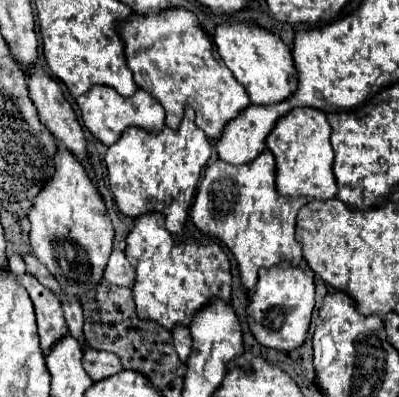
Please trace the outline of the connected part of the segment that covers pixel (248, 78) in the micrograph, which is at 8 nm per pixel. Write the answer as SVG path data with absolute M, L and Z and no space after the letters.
M237 22L237 24L219 24L213 42L217 44L217 50L227 64L227 68L233 72L237 82L247 90L251 104L257 106L269 106L287 100L297 90L297 68L291 56L291 50L283 44L283 40L275 34L269 34L267 30L249 24L249 22Z

